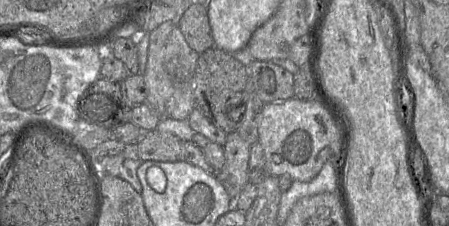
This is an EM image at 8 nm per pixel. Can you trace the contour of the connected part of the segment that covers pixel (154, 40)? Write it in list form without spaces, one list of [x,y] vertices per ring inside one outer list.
[[[167,21],[160,24],[149,33],[149,49],[144,80],[147,87],[147,103],[161,118],[170,118],[166,115],[167,101],[185,83],[194,83],[195,72],[200,54],[193,50],[186,42],[177,22]]]

